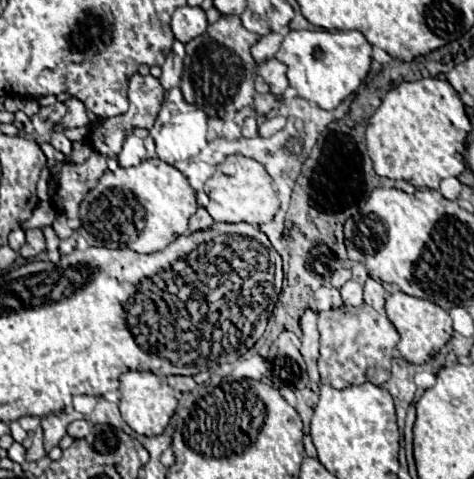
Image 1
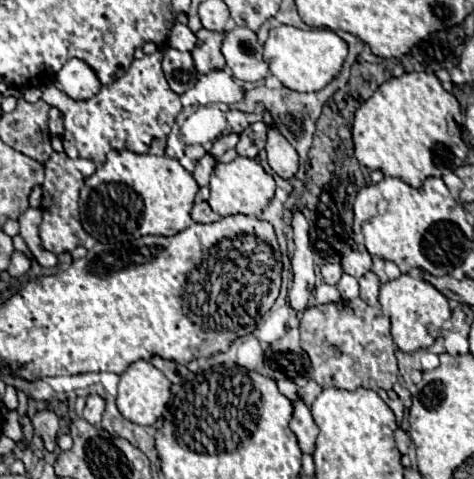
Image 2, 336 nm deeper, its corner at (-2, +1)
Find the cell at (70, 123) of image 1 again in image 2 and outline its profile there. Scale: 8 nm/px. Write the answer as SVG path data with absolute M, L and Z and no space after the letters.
M71 58L59 70L55 86L59 90L63 90L69 98L75 98L75 100L93 98L101 90L101 84L99 84L95 72L85 62L81 62L77 58Z

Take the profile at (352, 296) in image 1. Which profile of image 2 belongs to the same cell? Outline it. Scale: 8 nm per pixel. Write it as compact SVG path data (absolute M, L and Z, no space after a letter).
M343 274L339 284L337 284L337 290L341 292L341 298L343 300L353 300L359 296L359 284L357 284L357 278L349 276L349 274Z

